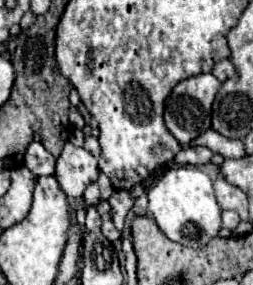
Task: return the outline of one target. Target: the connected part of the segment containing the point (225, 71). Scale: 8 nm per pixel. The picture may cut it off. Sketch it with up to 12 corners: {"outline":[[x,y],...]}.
{"outline":[[221,60],[213,66],[221,82],[225,82],[233,72],[233,64],[229,60]]}

